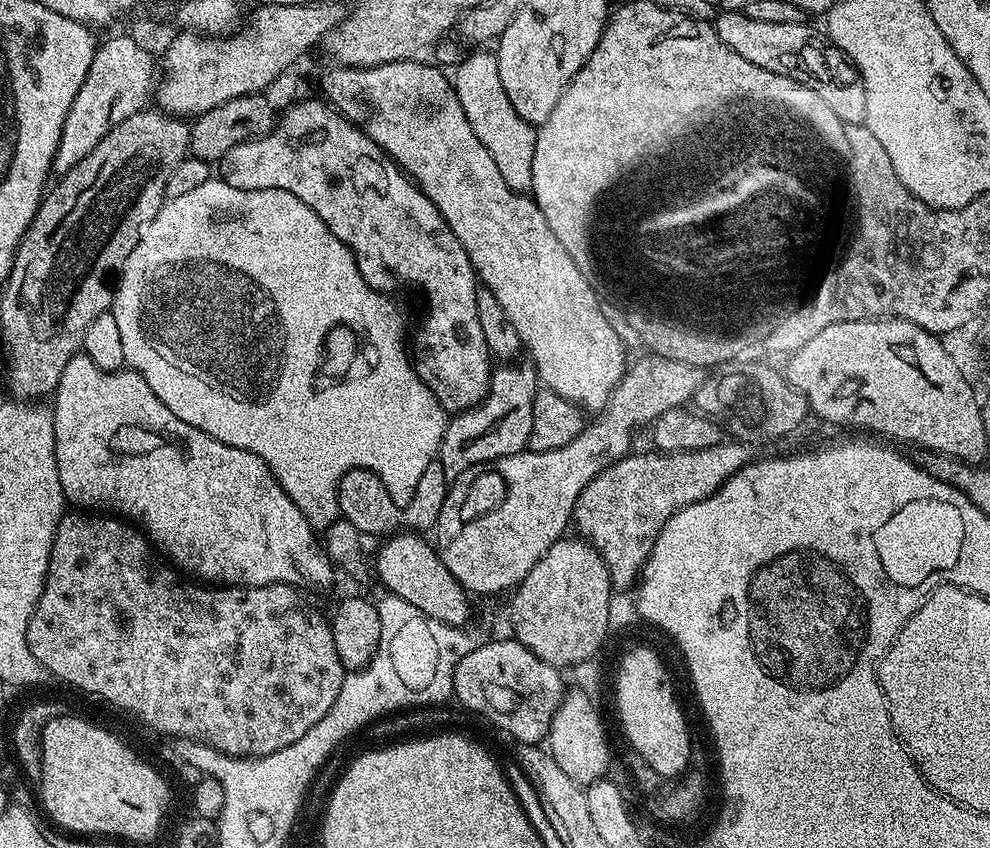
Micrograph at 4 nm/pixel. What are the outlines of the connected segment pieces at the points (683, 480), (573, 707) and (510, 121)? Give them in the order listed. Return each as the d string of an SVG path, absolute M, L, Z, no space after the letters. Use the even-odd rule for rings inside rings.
M728 438L718 446L710 446L706 450L689 452L651 450L652 452L640 453L637 451L635 454L622 457L616 464L604 468L584 487L572 512L574 528L577 528L575 531L583 539L599 550L600 557L608 567L613 589L628 588L631 584L633 587L639 581L644 563L650 558L656 539L659 538L669 518L694 502L702 502L710 498L734 473L741 472L754 456L748 448L751 447L747 443Z
M577 688L567 691L551 720L551 729L546 741L548 751L558 766L574 781L585 786L603 779L610 764L606 730L596 707L598 706L595 701L590 700Z
M488 50L473 52L476 53L473 56L465 55L454 68L454 87L458 102L462 102L462 110L466 113L474 134L478 134L478 142L482 142L486 150L490 150L490 158L494 158L502 178L506 178L506 186L510 186L515 192L527 193L532 187L537 129L526 122L526 118L521 118L514 106L510 106L510 98L506 98L506 90L502 87L502 78L498 74L495 55Z

